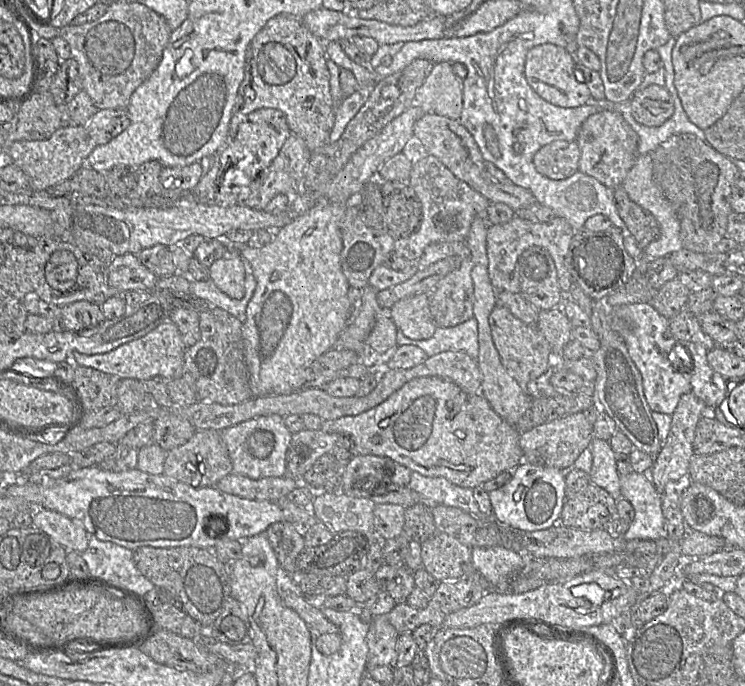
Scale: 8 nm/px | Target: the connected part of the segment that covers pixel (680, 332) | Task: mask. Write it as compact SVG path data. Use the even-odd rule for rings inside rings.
M687 308L668 320L670 330L676 339L699 343L708 351L716 347L713 339L702 329L699 317Z

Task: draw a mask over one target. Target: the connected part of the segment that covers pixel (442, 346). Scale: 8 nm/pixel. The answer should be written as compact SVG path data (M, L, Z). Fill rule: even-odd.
M471 319L454 327L437 327L434 335L425 340L412 340L397 330L397 346L412 345L422 349L428 357L446 352L463 352L477 361L479 351L478 323Z

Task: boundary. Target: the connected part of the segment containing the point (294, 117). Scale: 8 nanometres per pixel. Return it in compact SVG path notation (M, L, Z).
M278 14L269 19L247 48L245 76L238 89L235 111L248 115L261 108L280 110L286 117L292 135L303 139L308 149L314 152L330 142L337 105L330 90L325 42L315 36L301 19L286 14Z

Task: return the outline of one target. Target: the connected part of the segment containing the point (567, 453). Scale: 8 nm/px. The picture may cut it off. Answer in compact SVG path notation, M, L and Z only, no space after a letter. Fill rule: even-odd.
M594 408L589 411L568 414L556 420L522 432L519 438L523 462L539 467L551 467L566 472L578 456L590 447L593 437Z

